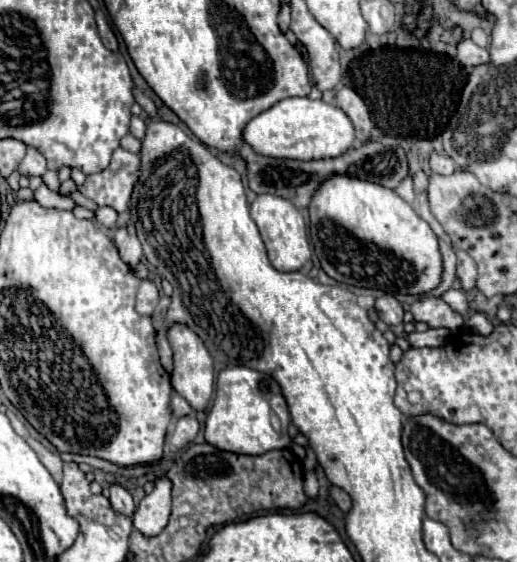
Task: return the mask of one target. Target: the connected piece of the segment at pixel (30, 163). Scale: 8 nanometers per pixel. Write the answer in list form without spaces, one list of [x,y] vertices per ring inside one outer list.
[[[27,146],[27,154],[25,158],[21,160],[19,164],[19,172],[23,176],[43,176],[47,172],[47,162],[45,162],[45,156],[33,148],[33,146]]]

